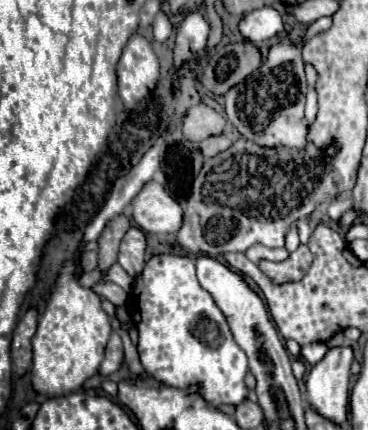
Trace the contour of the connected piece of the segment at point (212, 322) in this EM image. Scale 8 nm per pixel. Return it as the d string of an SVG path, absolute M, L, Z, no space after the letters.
M164 253L148 259L144 271L134 279L126 307L138 329L136 349L140 355L140 363L150 377L158 379L162 385L176 389L188 389L196 385L198 393L210 407L238 405L246 399L248 389L244 385L244 375L248 373L248 359L244 351L240 351L240 347L234 343L226 317L216 307L212 295L208 295L208 291L200 287L194 261L190 257Z

